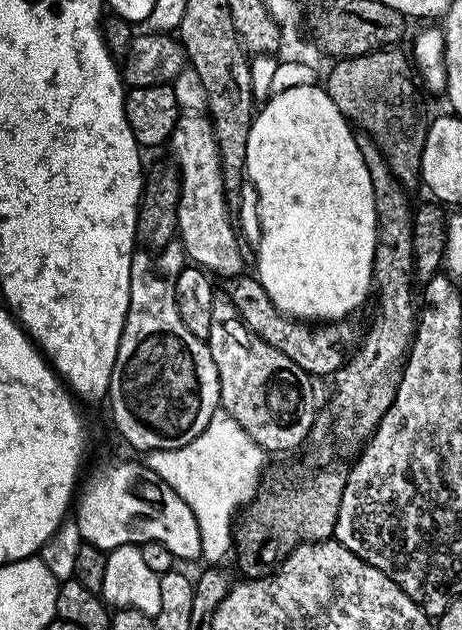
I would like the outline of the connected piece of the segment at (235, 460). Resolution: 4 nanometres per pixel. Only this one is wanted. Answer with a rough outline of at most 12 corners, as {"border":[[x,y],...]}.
{"border":[[223,410],[149,469],[195,514],[201,560],[233,548],[267,453]]}

